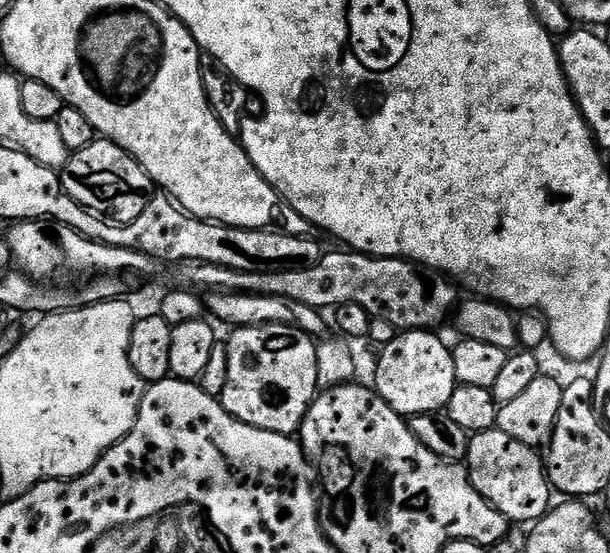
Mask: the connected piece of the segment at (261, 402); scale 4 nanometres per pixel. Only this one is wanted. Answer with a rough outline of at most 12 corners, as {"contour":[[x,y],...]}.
{"contour":[[241,326],[220,403],[295,435],[318,393],[313,335]]}

